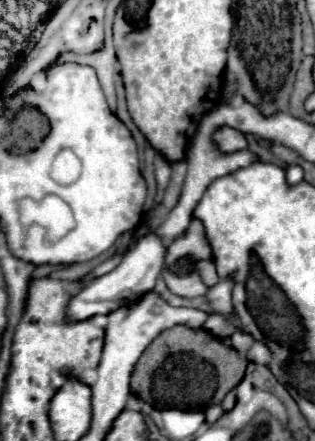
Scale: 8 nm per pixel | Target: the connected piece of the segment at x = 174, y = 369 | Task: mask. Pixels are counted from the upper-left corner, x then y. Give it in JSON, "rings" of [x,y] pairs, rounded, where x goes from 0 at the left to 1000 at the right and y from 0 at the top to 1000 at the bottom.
{"rings":[[[559,737],[514,751],[444,810],[419,850],[419,891],[495,927],[654,932],[667,918],[705,914],[717,891],[743,882],[781,850],[787,814],[717,787],[673,755]]]}

